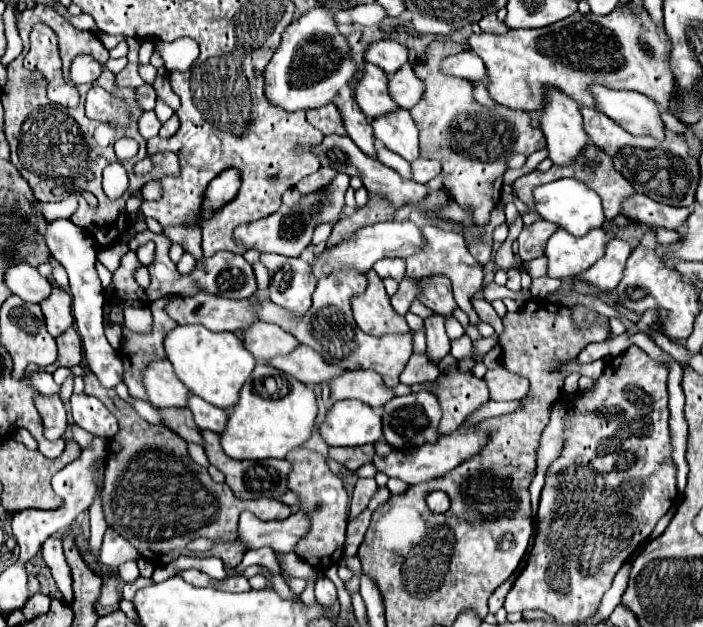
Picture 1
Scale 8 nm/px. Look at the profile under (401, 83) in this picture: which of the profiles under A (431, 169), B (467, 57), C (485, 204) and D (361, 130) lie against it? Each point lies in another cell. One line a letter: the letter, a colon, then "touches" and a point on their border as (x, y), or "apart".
A: apart
B: apart
C: touches (422, 81)
D: apart

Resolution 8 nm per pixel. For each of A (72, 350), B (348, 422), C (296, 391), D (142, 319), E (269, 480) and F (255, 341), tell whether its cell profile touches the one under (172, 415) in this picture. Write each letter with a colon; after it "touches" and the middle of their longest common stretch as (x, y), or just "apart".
A: apart
B: apart
C: apart
D: apart
E: touches (202, 437)
F: apart

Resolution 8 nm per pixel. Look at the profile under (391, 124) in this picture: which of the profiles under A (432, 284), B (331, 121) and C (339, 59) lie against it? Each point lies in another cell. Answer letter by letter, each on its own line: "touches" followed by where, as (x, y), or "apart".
A: apart
B: apart
C: apart

